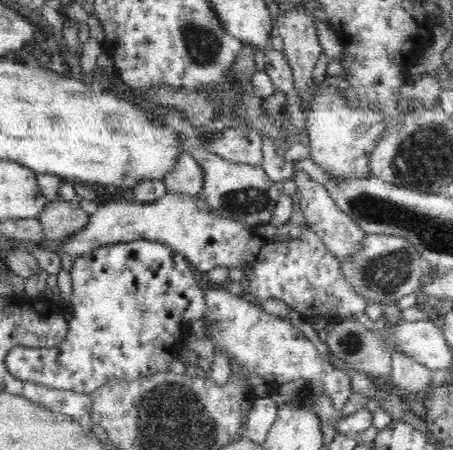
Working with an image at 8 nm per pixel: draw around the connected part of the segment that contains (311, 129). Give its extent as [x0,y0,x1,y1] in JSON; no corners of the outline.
[305,85,386,183]

